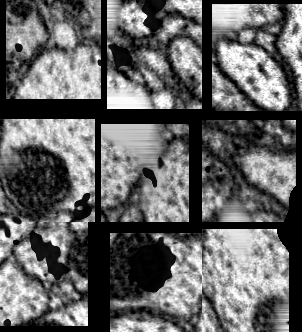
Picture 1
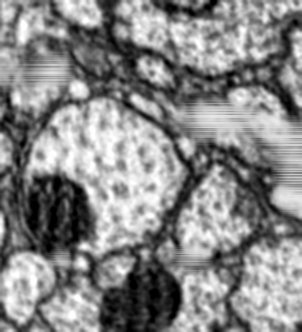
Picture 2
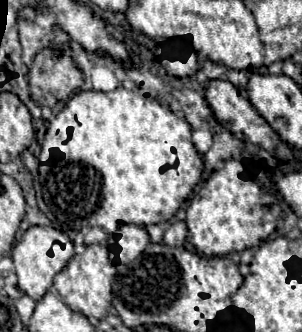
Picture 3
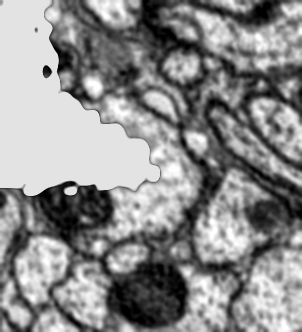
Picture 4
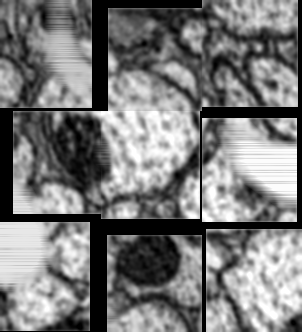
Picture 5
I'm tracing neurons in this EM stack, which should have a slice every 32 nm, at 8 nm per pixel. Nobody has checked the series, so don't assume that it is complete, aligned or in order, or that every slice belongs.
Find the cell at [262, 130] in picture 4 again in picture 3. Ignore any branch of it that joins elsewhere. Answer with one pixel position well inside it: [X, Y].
[277, 98]

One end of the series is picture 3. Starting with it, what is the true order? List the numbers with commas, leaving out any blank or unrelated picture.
3, 1, 2, 5, 4

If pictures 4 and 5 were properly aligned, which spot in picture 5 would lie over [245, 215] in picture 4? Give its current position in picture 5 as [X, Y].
[231, 191]

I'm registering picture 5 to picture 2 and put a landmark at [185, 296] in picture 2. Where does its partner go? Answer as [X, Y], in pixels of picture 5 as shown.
[182, 262]

